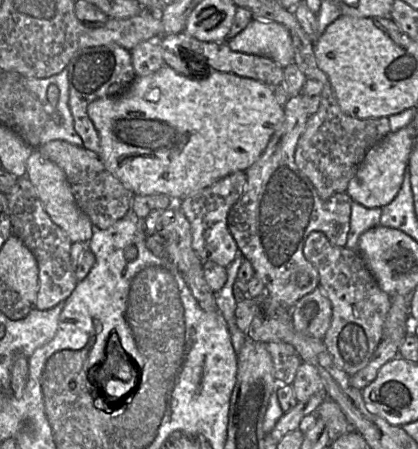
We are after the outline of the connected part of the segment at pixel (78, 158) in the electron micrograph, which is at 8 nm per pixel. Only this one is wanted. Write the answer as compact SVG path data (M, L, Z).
M52 140L40 145L38 150L65 172L77 206L89 216L93 225L100 229L109 228L130 211L144 220L152 210L167 209L175 203L165 194L134 195L105 168L97 153L84 146L77 146L64 140Z

